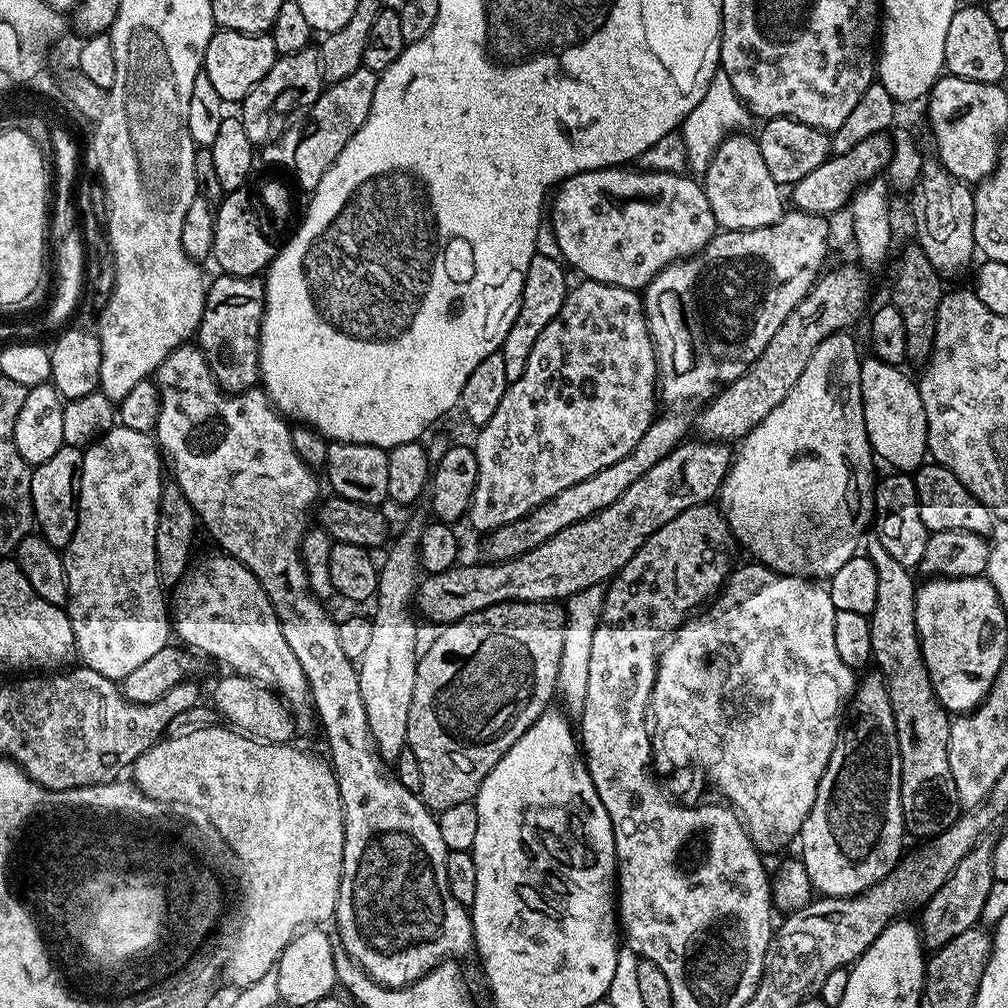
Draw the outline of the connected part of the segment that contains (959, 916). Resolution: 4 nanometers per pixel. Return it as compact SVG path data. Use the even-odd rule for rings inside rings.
M981 842L954 866L954 874L938 886L938 890L933 894L927 904L923 905L919 913L918 927L920 929L920 939L928 950L935 950L946 946L950 938L958 938L962 930L970 930L981 923L980 915L984 912L984 907L988 904L988 899L992 896L992 887L997 883L994 878L994 866L992 865L992 844Z

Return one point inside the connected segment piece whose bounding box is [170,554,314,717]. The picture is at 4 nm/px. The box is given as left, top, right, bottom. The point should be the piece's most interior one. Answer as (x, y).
(219, 607)

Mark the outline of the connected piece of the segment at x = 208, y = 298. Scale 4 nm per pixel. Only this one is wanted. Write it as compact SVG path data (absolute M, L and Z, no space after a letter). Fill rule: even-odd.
M220 274L217 277L217 280L213 284L211 281L206 288L204 313L198 329L198 347L206 358L218 387L229 394L235 394L257 387L260 380L260 323L264 317L264 282L254 276Z

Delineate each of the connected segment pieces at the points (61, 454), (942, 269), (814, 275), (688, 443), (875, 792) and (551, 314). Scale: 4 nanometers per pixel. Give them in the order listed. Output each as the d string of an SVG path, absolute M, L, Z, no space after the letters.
M65 446L58 450L58 454L54 454L54 458L46 458L46 462L32 468L30 494L32 509L36 515L35 527L39 535L58 550L67 549L69 542L74 538L74 530L78 526L76 502L80 486L80 467L83 461L84 454L80 448Z
M928 156L923 159L919 178L911 191L912 197L912 216L916 226L916 242L930 260L931 265L941 274L947 275L964 269L970 262L973 254L976 254L976 247L973 242L973 222L974 222L974 200L973 189L954 178L942 165L939 159Z
M788 210L778 218L778 222L774 222L770 226L762 226L758 230L742 230L741 232L724 230L713 236L701 252L696 252L685 260L678 260L674 264L667 264L649 282L647 288L643 289L642 299L644 316L648 320L648 329L652 335L652 345L656 348L658 396L663 403L665 400L668 406L684 406L680 404L686 403L687 400L707 402L713 399L721 388L736 381L755 362L758 354L762 354L762 350L766 350L766 346L770 346L770 338L774 338L778 326L782 326L782 322L786 322L790 313L800 305L802 298L808 296L809 290L812 289L812 285L816 283L825 267L825 265L823 266L824 259L828 256L828 223L829 221L822 216L815 216L799 210Z
M699 438L685 439L670 454L666 454L662 462L650 466L650 470L646 470L646 474L642 474L642 478L638 478L638 482L634 482L634 486L630 486L630 490L626 490L626 494L622 494L618 502L610 502L610 506L606 506L601 512L595 512L590 518L566 526L566 530L554 534L529 552L515 556L512 560L487 562L488 564L461 563L444 572L425 575L419 581L414 597L415 611L419 615L421 612L426 619L433 620L436 626L443 626L453 624L466 614L481 612L486 606L494 606L507 600L564 602L568 597L578 594L578 590L586 590L586 586L611 581L612 577L626 566L626 562L634 558L636 551L654 533L662 530L662 526L666 526L666 522L678 518L678 514L694 506L715 501L728 476L733 459L733 449L727 443Z
M872 670L864 675L859 677L854 689L856 701L852 704L852 724L845 723L840 735L836 737L836 745L822 774L814 806L798 833L799 859L813 889L821 897L862 894L870 886L889 876L900 863L905 851L906 829L900 801L900 751L894 710L890 706L890 694L879 671Z
M537 255L530 258L530 266L526 266L526 278L520 295L520 309L514 318L514 326L500 347L502 362L506 362L506 378L509 382L522 378L522 370L526 370L526 362L530 358L530 350L534 342L538 342L538 334L546 330L546 326L562 310L562 302L568 296L570 283L564 273L565 265L557 257Z

